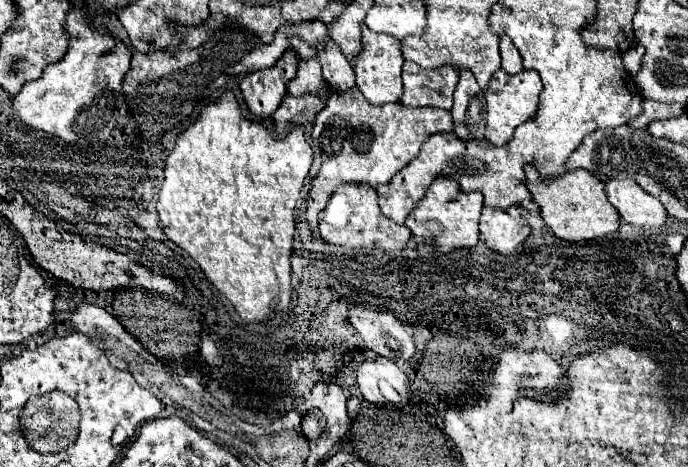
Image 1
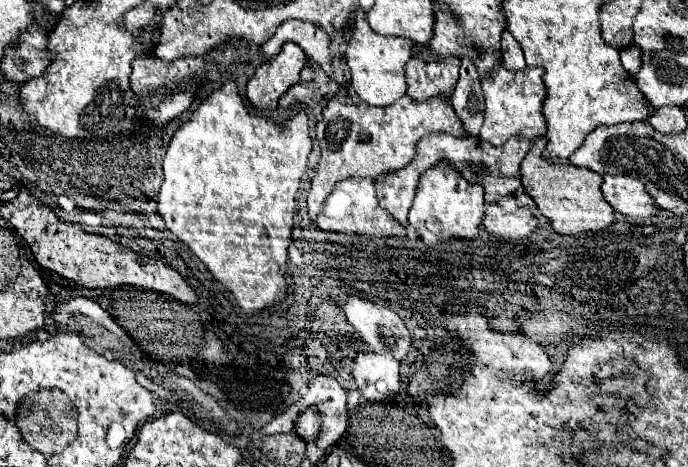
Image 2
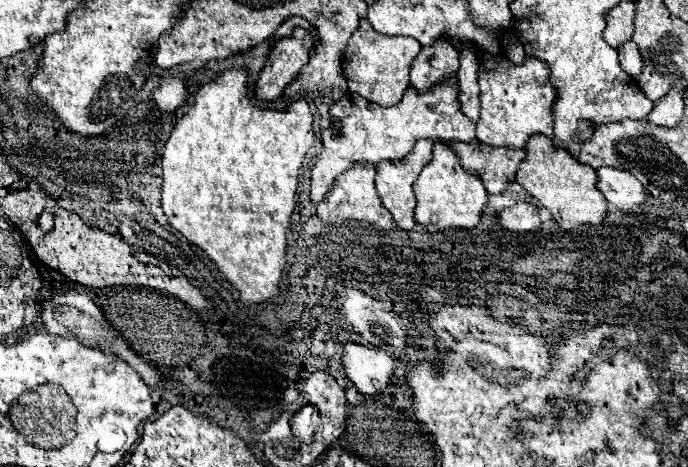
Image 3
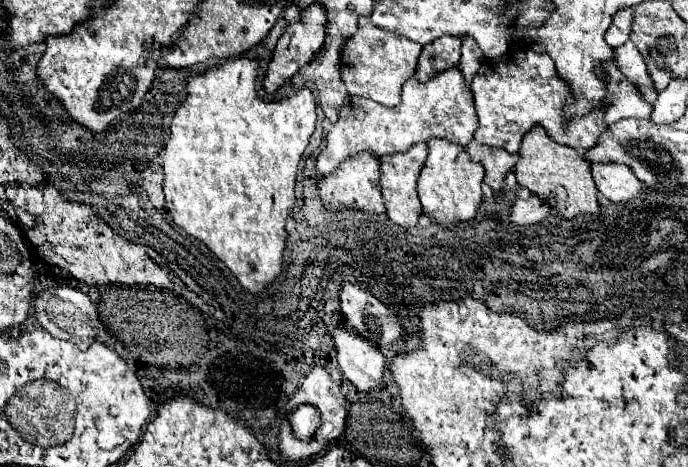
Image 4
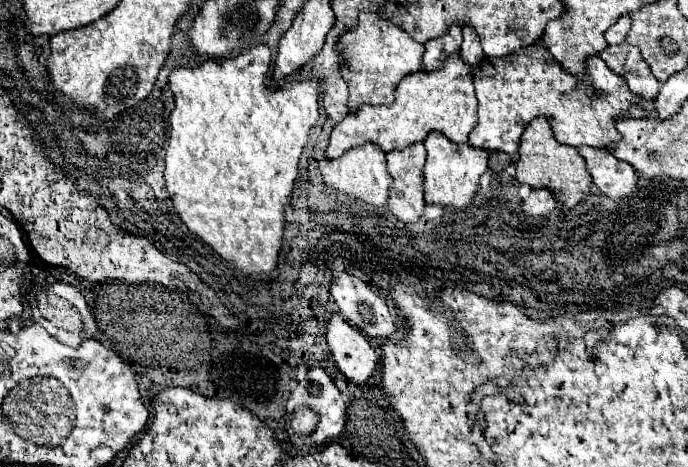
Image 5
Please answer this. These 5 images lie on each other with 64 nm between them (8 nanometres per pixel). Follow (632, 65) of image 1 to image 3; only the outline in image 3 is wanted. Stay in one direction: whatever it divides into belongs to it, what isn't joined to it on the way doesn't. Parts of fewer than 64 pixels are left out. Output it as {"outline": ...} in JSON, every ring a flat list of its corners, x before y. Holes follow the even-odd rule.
{"outline":[[626,42,618,48,618,56,620,56,620,66,622,70,628,74,628,64,642,64,642,56,638,52,638,46,634,42]]}

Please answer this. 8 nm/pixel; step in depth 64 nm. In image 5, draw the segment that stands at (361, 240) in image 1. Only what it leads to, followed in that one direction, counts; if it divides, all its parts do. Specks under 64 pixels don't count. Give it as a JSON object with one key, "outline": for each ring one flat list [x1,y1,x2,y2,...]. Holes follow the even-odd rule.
{"outline":[[366,142,358,148,346,150,336,160,320,160,320,172,324,176,324,182,336,190,342,190,354,198,360,198,372,206,384,206,388,204,388,194,392,186,392,176,386,170,386,154,382,148,378,148,374,142]]}

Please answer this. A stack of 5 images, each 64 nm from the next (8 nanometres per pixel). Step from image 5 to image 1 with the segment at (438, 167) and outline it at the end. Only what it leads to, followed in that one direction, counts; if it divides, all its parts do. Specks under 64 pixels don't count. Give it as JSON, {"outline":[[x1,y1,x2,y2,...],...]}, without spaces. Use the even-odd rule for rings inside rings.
{"outline":[[436,176,428,186,424,198,418,200,416,208,406,218,406,226,416,238,420,256,431,259,438,254,450,253,454,249,476,246,480,236,478,225,482,206,484,204,480,192,464,192,458,180,450,176]]}

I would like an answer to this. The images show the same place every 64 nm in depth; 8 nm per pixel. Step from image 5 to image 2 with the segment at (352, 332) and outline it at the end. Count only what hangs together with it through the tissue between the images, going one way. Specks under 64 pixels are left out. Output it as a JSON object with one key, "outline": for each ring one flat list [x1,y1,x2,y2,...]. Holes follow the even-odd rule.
{"outline":[[360,352,352,360,352,376,358,384,358,390,368,400,384,400,390,392,400,390,400,362,390,354,378,352]]}

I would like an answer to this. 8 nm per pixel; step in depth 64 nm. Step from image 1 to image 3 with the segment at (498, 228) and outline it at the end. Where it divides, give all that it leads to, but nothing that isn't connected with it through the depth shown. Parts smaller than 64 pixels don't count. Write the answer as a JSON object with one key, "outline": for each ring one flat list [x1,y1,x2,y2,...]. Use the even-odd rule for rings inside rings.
{"outline":[[518,202,516,206,498,212,498,216,500,224,514,232,530,232,540,226,538,208,532,202]]}

